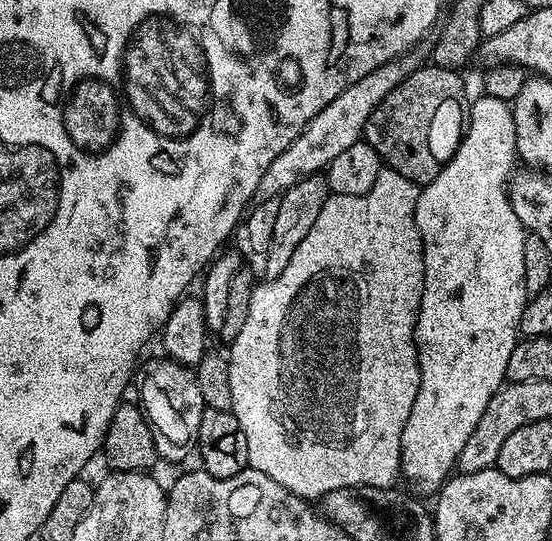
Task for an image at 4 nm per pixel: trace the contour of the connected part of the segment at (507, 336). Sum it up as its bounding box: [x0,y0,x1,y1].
[399,96,529,495]

